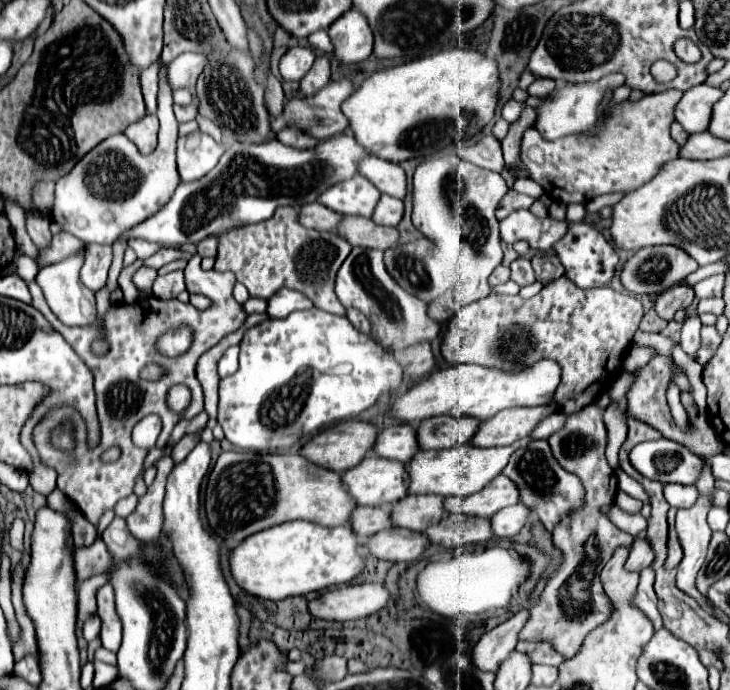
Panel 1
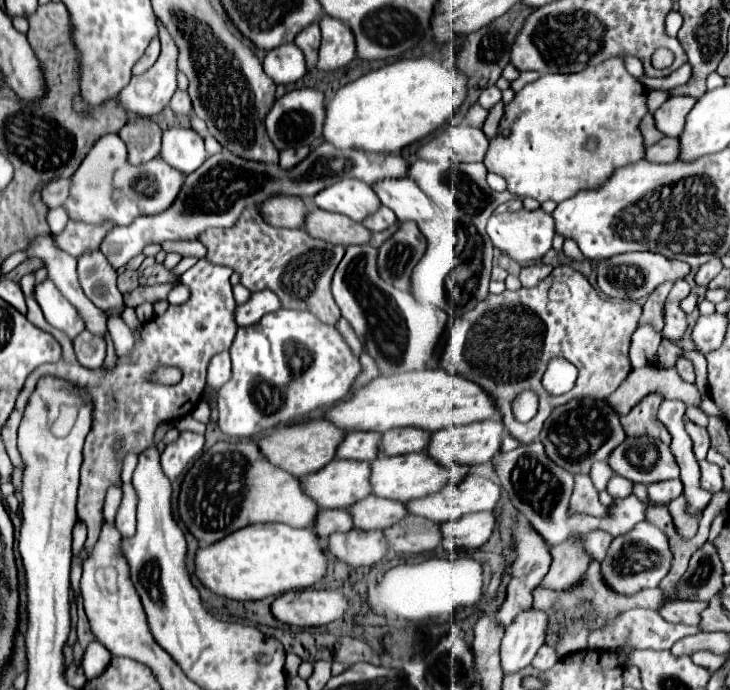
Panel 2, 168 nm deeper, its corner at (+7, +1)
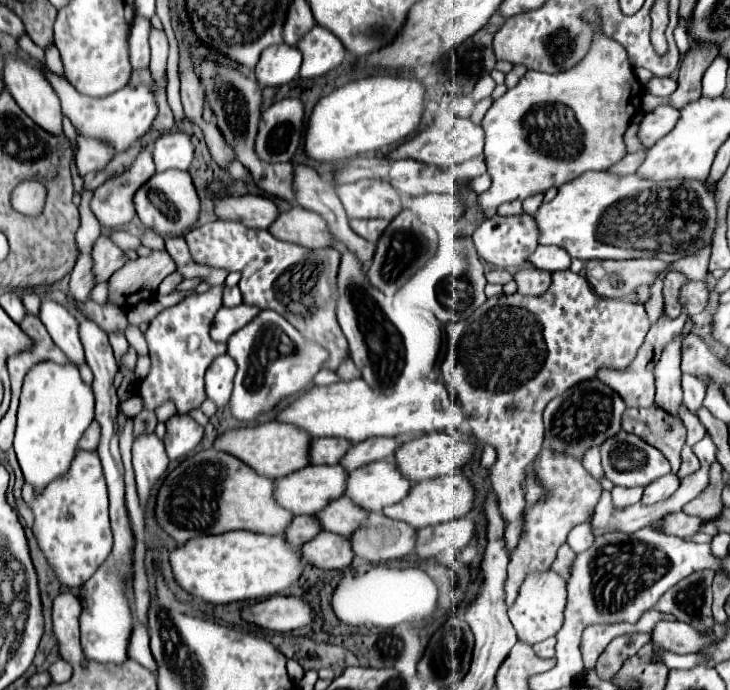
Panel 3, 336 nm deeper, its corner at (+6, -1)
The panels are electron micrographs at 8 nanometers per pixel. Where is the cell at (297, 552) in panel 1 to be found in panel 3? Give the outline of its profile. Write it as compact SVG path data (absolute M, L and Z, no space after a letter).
M243 530L191 538L169 554L169 564L175 582L185 592L211 604L269 598L289 588L301 576L301 558L285 546L285 538Z

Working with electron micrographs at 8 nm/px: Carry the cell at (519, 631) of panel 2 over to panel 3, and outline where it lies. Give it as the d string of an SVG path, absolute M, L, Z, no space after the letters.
M553 570L527 574L513 606L509 608L509 620L517 632L517 638L535 644L549 636L555 636L563 622L565 604L567 604L567 588L565 588L565 580L559 574L555 574Z

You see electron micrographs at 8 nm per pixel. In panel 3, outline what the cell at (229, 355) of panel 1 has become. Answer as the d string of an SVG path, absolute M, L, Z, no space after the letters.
M221 354L219 358L215 358L209 366L209 370L205 372L205 390L207 396L219 406L223 408L229 402L231 390L233 390L233 376L235 376L235 362L233 358L229 358L229 354Z

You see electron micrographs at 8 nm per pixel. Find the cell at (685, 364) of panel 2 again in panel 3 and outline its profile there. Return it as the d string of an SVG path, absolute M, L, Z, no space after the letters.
M683 374L683 406L691 412L697 414L697 410L703 406L705 398L705 386L699 378L693 378L691 374Z

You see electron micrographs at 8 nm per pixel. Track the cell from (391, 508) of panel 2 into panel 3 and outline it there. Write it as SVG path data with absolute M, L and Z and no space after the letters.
M343 496L343 498L329 502L323 510L319 510L315 520L325 532L349 536L365 520L365 514L367 514L365 510L353 506L353 502L349 502L349 498Z

